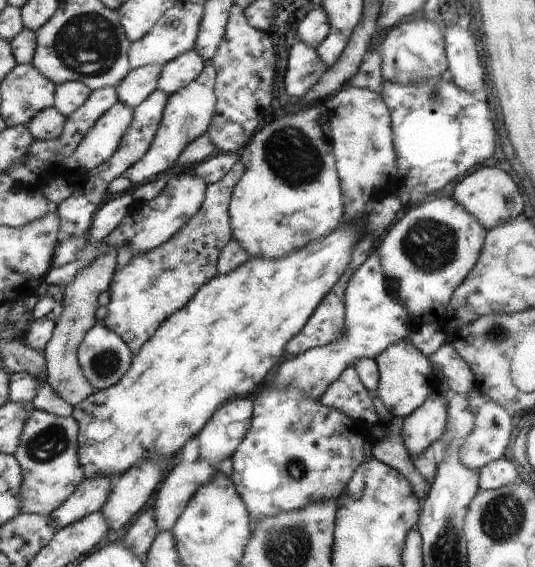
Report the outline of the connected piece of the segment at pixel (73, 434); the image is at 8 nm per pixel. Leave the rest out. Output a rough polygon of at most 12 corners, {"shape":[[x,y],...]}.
{"shape":[[35,410],[17,454],[23,514],[52,516],[87,479],[75,416]]}

